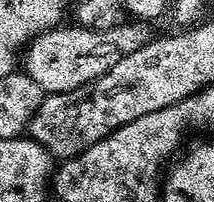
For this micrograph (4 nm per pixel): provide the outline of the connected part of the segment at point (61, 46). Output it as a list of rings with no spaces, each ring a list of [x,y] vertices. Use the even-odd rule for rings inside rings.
[[[125,21],[105,31],[85,30],[79,25],[64,26],[57,26],[32,40],[22,55],[23,74],[38,81],[45,93],[78,89],[83,83],[106,74],[111,67],[118,65],[118,61],[122,61],[122,57],[134,53],[134,49],[142,49],[142,45],[150,41],[149,24],[144,21]]]

